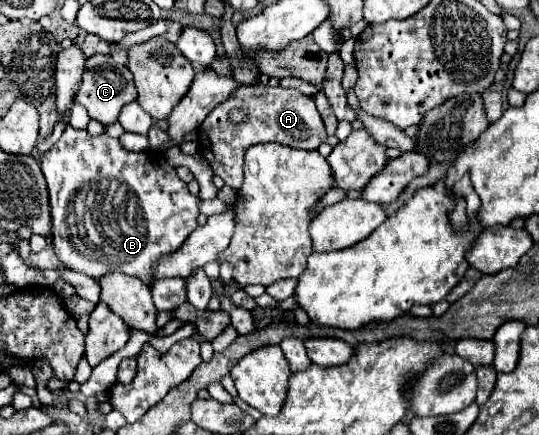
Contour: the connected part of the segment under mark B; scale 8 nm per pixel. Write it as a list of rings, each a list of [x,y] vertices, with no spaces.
[[[67,125],[61,139],[41,157],[41,171],[47,179],[49,203],[53,215],[53,251],[65,267],[83,271],[89,277],[107,271],[123,271],[153,285],[153,267],[167,255],[175,253],[197,227],[199,197],[193,197],[187,185],[175,175],[175,169],[157,151],[127,151],[119,139],[101,133],[93,137]]]

